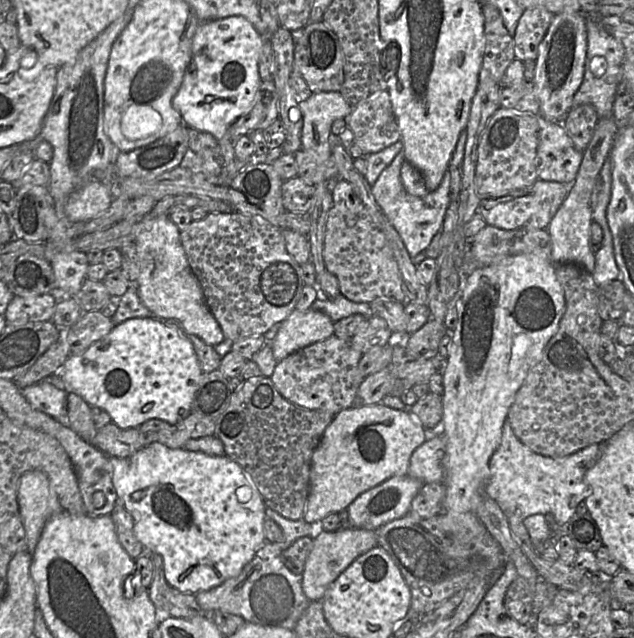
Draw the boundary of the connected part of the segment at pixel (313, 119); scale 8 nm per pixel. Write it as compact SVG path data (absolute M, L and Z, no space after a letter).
M317 92L298 103L302 114L301 149L308 152L318 164L323 164L331 157L330 133L332 123L337 119L346 118L352 106L339 92Z

